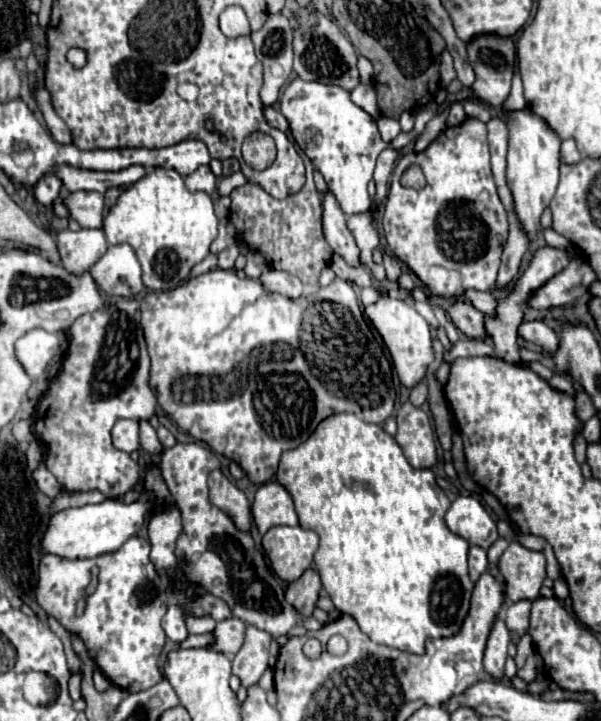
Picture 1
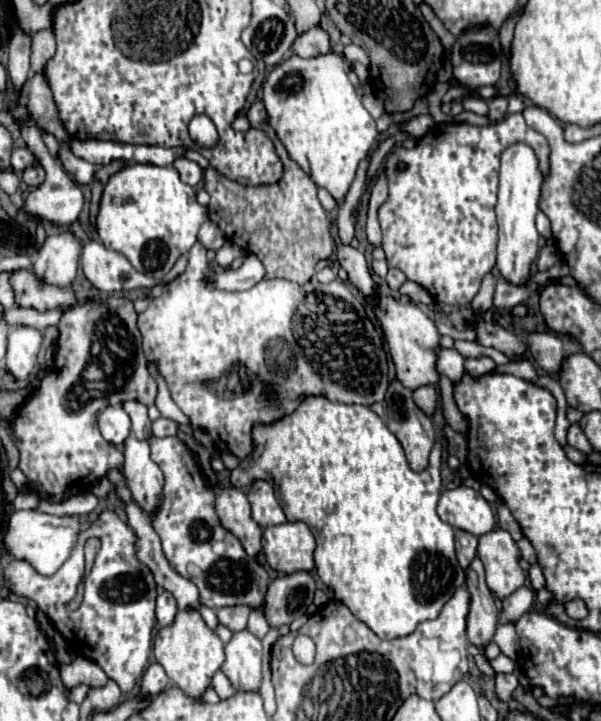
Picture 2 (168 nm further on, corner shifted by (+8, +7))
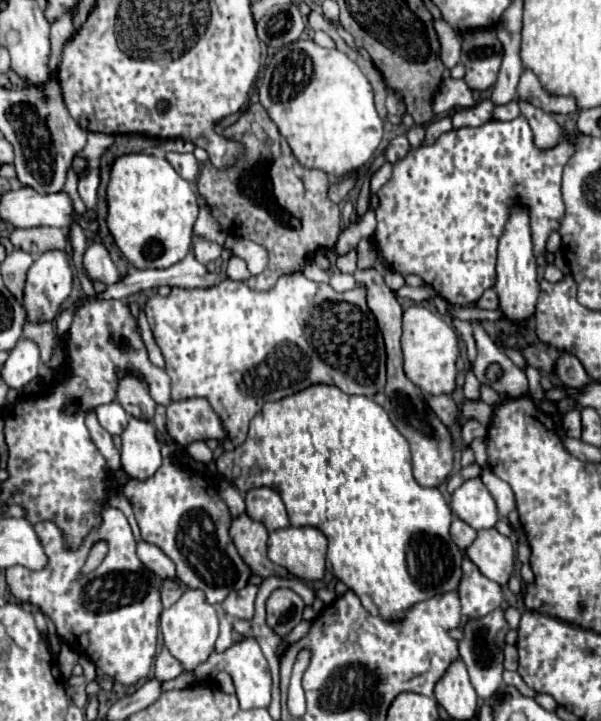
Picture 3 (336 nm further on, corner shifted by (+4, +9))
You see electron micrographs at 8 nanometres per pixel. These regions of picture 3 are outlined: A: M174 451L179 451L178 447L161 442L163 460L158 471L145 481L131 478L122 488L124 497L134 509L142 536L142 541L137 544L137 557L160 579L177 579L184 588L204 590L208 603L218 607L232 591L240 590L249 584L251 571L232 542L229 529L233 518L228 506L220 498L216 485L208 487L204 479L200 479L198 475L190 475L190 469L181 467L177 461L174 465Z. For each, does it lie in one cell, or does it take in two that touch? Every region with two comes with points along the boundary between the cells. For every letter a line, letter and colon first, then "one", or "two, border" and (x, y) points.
A: two, border (142, 540), (155, 544), (171, 560), (174, 565), (176, 578)

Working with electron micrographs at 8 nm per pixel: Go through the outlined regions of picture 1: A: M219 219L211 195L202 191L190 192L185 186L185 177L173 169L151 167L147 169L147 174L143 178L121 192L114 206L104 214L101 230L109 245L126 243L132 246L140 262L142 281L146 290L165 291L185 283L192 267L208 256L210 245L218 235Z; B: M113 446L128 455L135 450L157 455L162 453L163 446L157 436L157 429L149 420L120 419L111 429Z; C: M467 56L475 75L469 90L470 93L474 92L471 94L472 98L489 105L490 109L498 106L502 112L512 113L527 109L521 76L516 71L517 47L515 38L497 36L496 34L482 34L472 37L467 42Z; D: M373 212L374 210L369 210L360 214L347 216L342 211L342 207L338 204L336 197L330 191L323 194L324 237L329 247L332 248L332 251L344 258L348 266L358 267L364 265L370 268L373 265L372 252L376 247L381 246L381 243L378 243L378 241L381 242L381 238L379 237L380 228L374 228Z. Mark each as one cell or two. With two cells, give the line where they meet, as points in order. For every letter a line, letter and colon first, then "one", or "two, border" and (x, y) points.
A: one
B: two, border (139, 421), (138, 440), (140, 449)
C: two, border (515, 70), (510, 81), (509, 93), (503, 100), (501, 108)
D: two, border (347, 216), (347, 228), (360, 250), (359, 259), (361, 264)

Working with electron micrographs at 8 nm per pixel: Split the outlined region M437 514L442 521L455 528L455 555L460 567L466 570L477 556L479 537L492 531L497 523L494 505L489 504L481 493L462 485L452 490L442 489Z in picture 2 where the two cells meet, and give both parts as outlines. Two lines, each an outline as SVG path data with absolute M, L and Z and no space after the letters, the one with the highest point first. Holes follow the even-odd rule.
M464 485L456 489L442 489L437 514L452 528L472 533L476 538L493 530L497 519L494 505L482 494Z
M455 529L455 555L462 569L467 569L477 556L479 538L472 533Z

